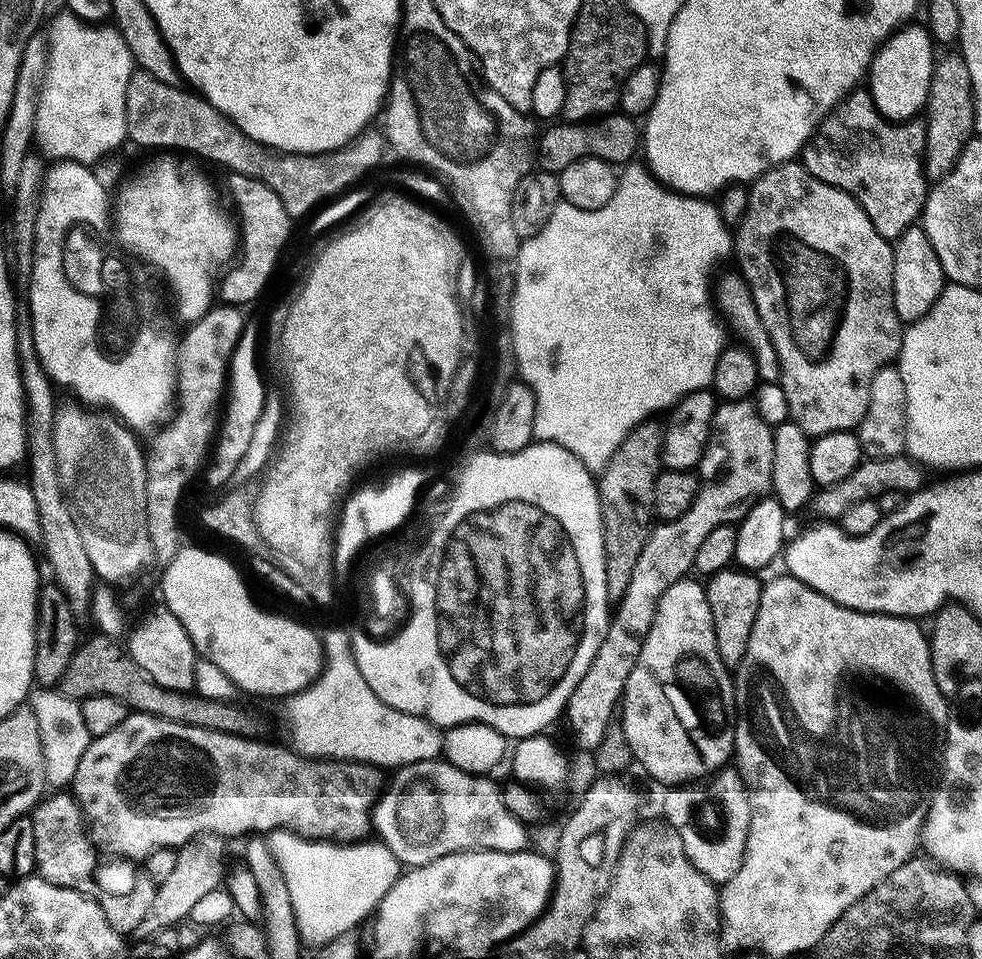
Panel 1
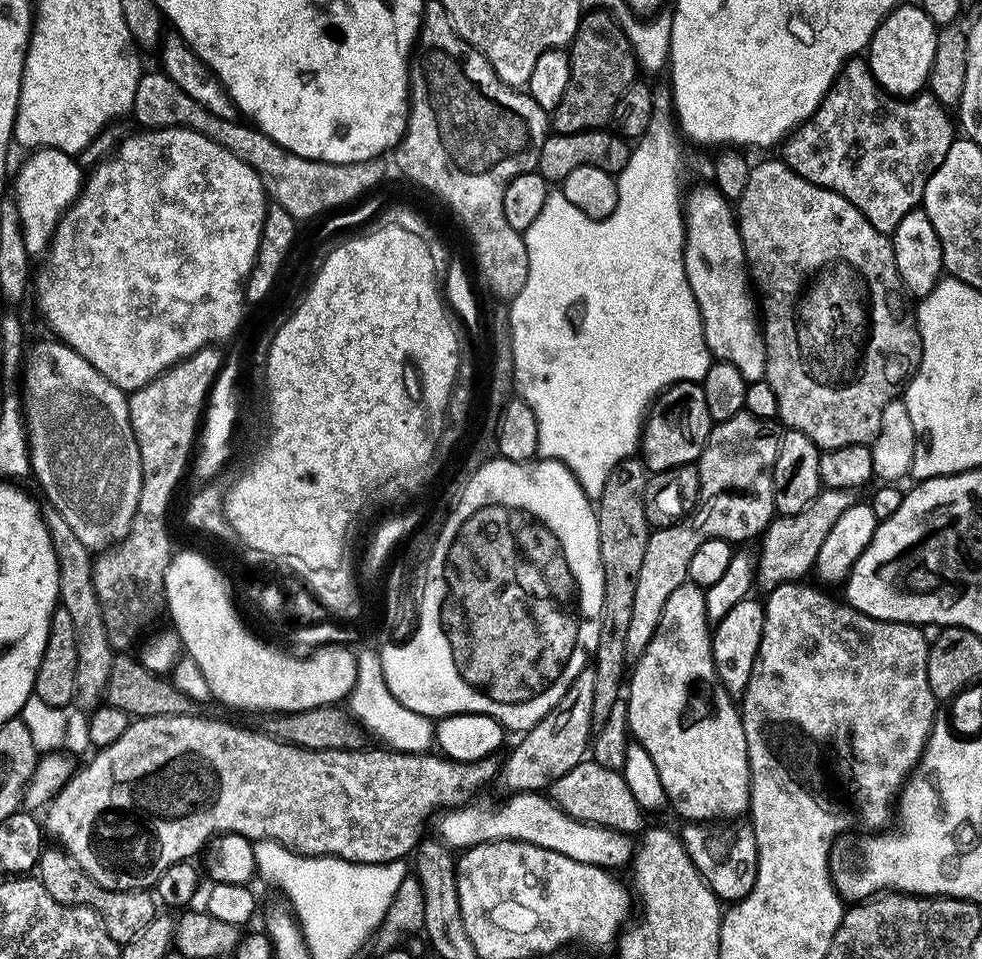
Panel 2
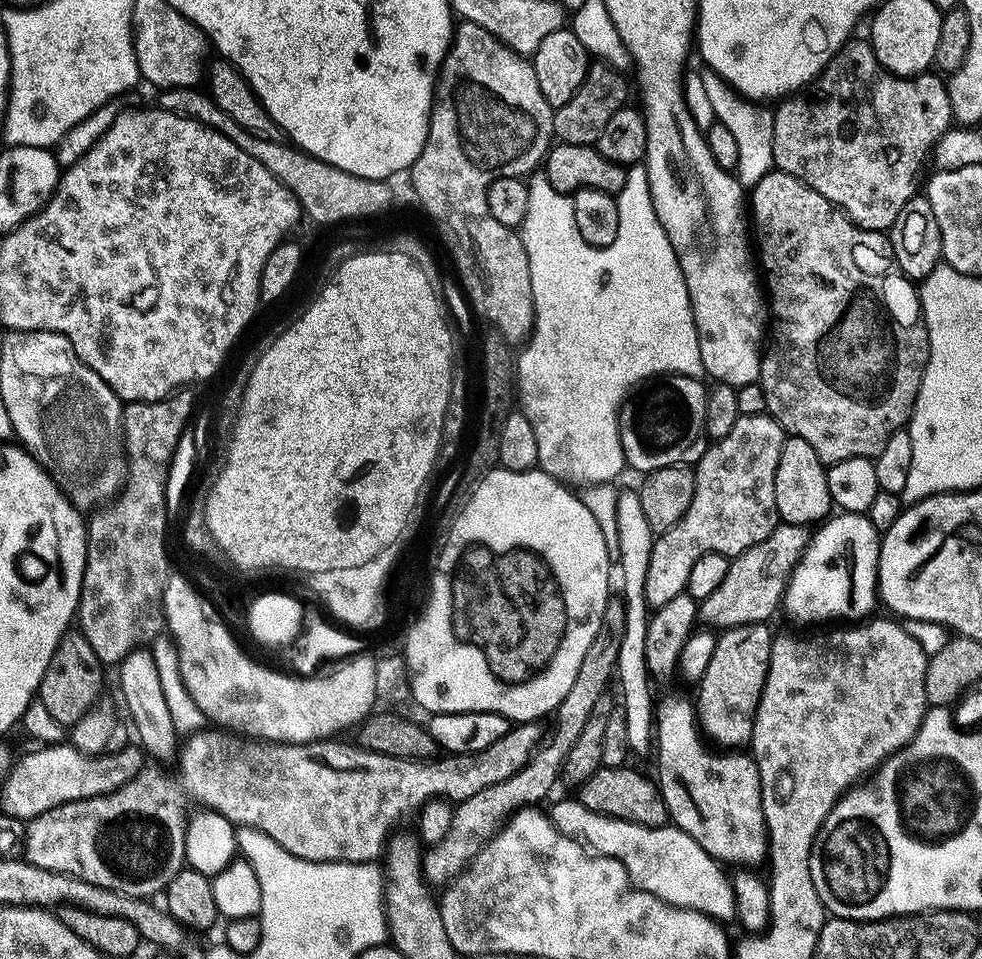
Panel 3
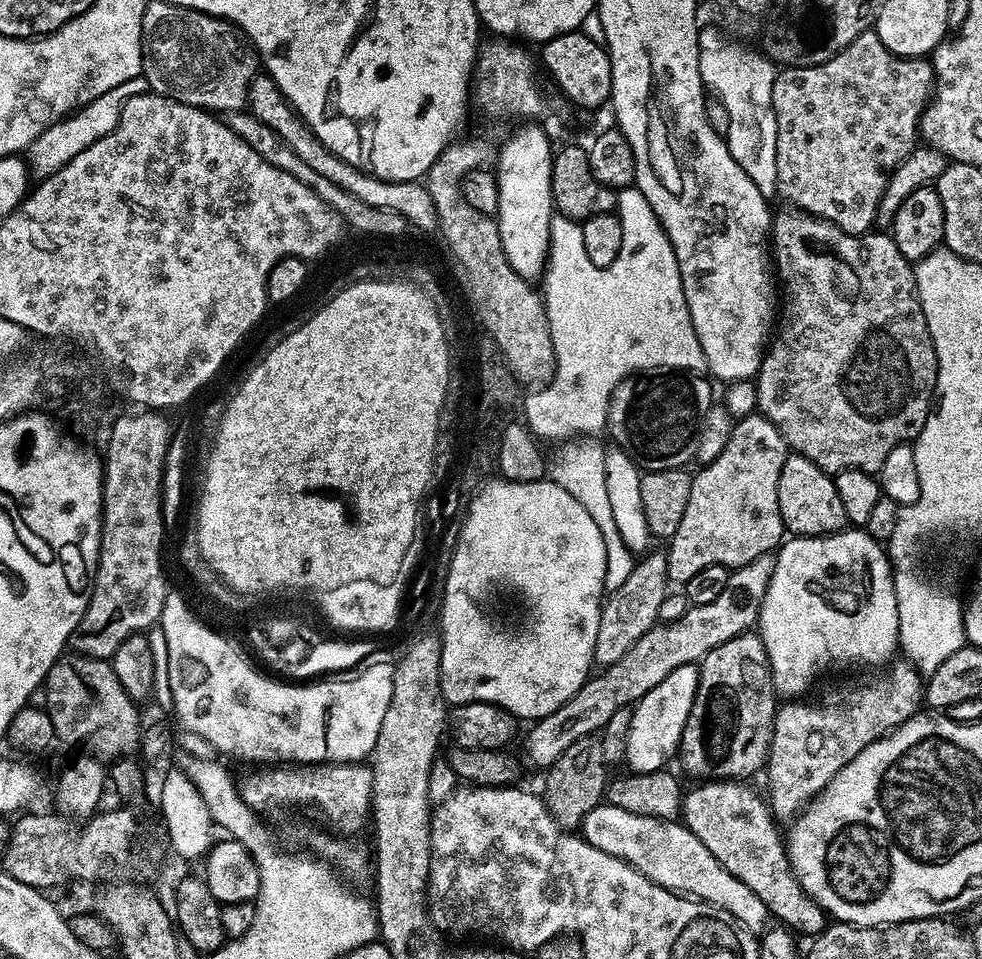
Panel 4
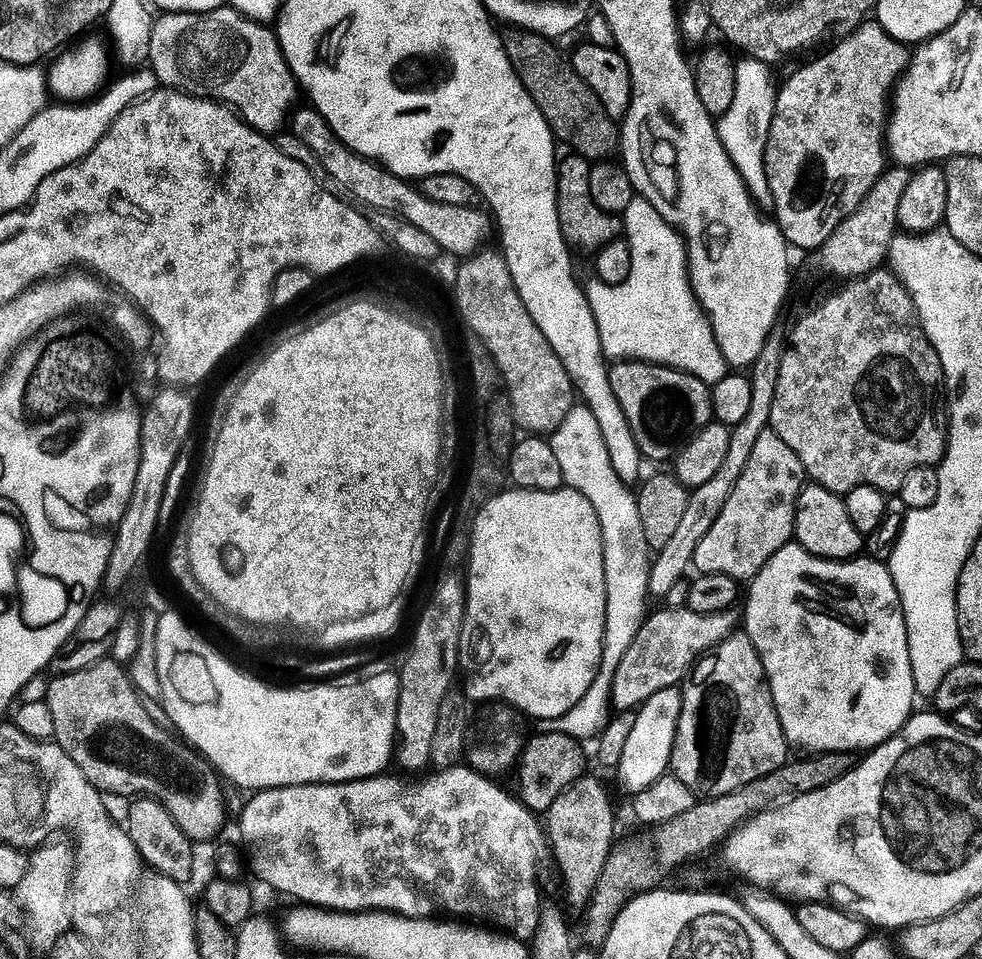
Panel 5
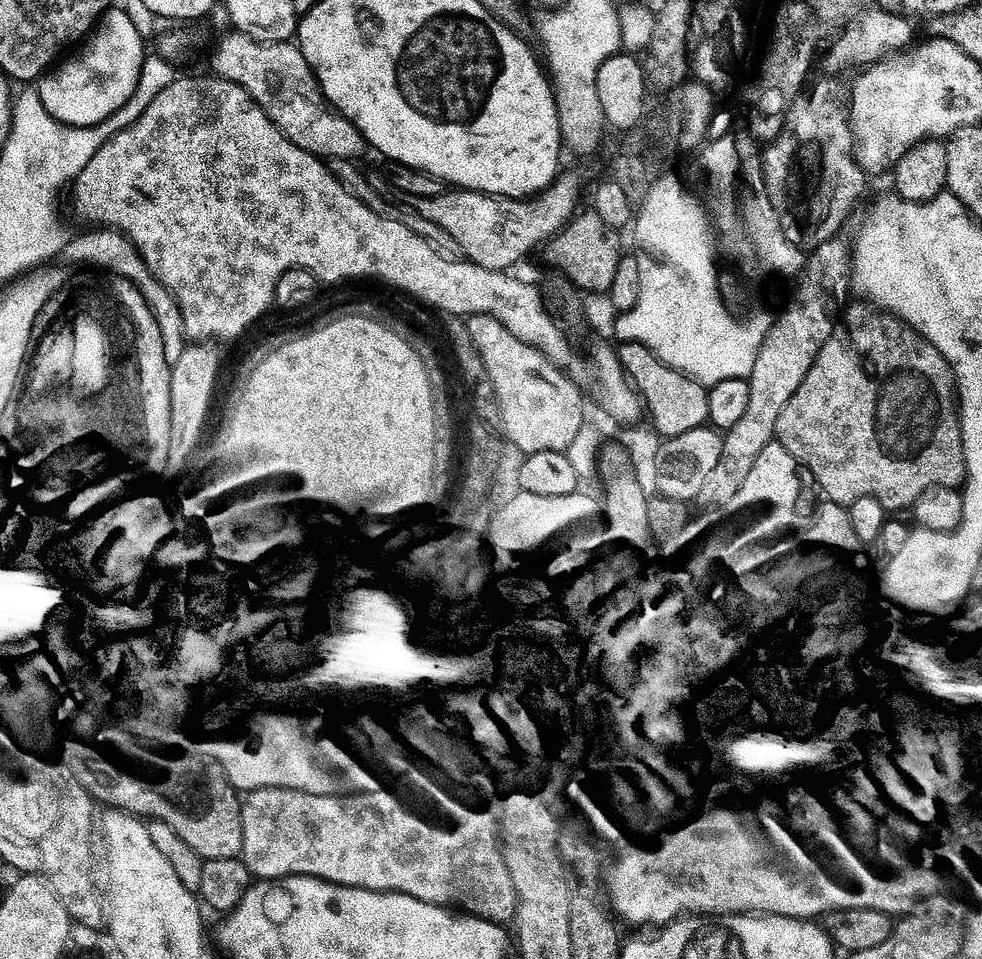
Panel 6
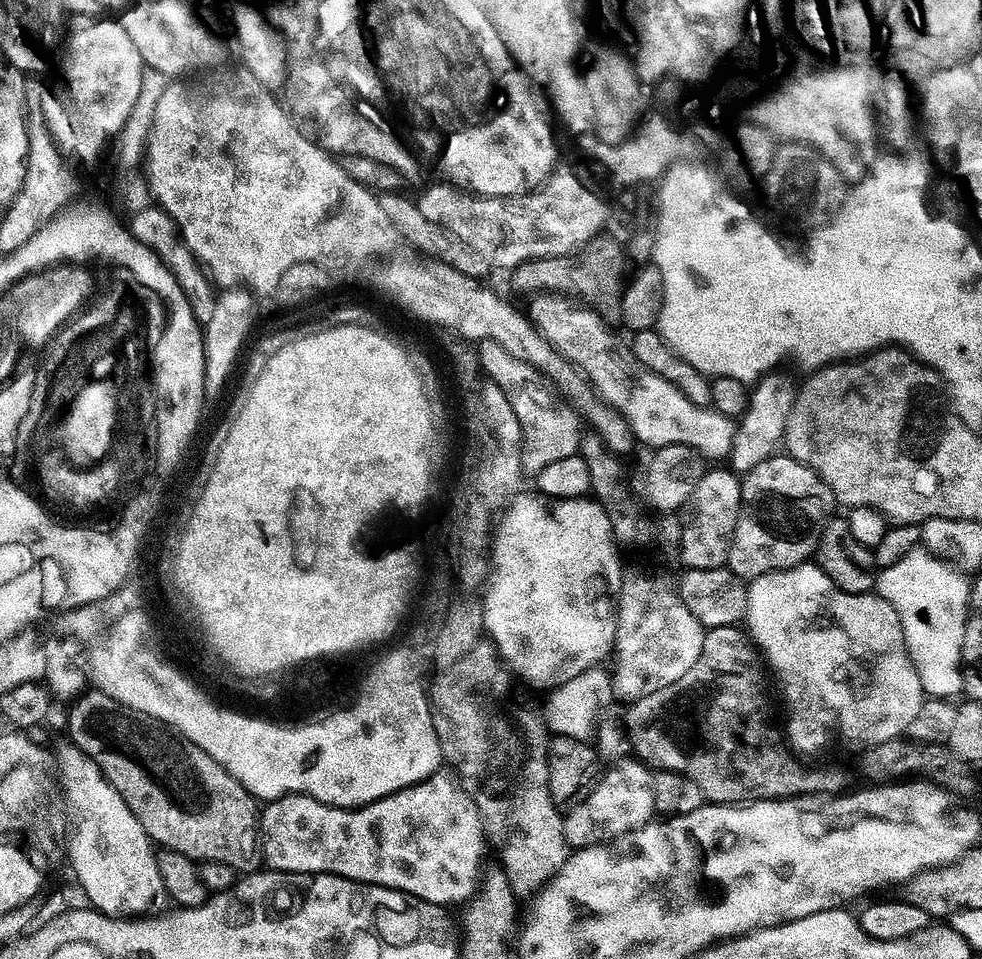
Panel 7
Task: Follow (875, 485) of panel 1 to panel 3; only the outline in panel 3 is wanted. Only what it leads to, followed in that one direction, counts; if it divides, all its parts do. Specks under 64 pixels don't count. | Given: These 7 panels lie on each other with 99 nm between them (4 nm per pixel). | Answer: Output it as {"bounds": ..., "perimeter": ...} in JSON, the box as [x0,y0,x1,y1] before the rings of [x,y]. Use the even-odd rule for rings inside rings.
{"bounds":[699,523,809,630],"perimeter":[[[781,523],[766,542],[758,542],[754,550],[746,550],[746,554],[732,560],[726,582],[722,582],[722,586],[718,586],[718,590],[699,605],[699,619],[705,620],[704,624],[712,630],[768,624],[771,616],[781,611],[788,583],[798,562],[806,554],[809,539],[809,529]]]}

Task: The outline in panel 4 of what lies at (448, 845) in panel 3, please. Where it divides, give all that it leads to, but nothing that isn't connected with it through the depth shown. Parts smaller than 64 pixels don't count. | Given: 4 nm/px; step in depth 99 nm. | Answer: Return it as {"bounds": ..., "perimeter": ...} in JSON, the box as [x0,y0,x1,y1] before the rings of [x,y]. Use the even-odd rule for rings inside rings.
{"bounds":[595,551,670,669],"perimeter":[[[649,551],[635,565],[633,573],[621,588],[607,597],[602,610],[602,626],[598,630],[595,663],[601,669],[614,667],[636,645],[649,630],[657,627],[660,620],[662,602],[670,595],[668,578],[668,558],[663,551]]]}

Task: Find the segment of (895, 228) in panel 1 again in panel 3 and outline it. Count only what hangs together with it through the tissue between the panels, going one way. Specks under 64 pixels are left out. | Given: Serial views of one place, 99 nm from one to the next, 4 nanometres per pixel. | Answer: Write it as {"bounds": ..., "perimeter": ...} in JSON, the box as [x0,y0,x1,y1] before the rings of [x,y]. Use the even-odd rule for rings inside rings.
{"bounds":[772,38,954,234],"perimeter":[[[860,38],[853,39],[851,42],[845,44],[844,49],[831,60],[824,70],[824,75],[816,81],[811,91],[807,94],[797,94],[785,99],[783,103],[777,107],[781,108],[778,110],[775,109],[772,150],[775,167],[779,169],[779,171],[798,178],[806,186],[813,188],[818,194],[822,194],[822,198],[826,198],[830,201],[835,208],[841,208],[843,212],[852,219],[852,223],[858,225],[862,230],[866,230],[867,232],[882,232],[885,234],[891,233],[894,222],[898,222],[898,214],[902,214],[902,210],[911,200],[917,199],[918,192],[916,192],[916,187],[920,184],[920,175],[923,174],[924,167],[930,164],[930,161],[933,159],[936,143],[939,142],[945,134],[952,131],[954,127],[952,99],[948,93],[948,84],[943,75],[932,75],[933,74],[909,77],[895,76],[893,72],[887,72],[886,69],[880,65],[871,43],[864,41],[863,44]]]}

